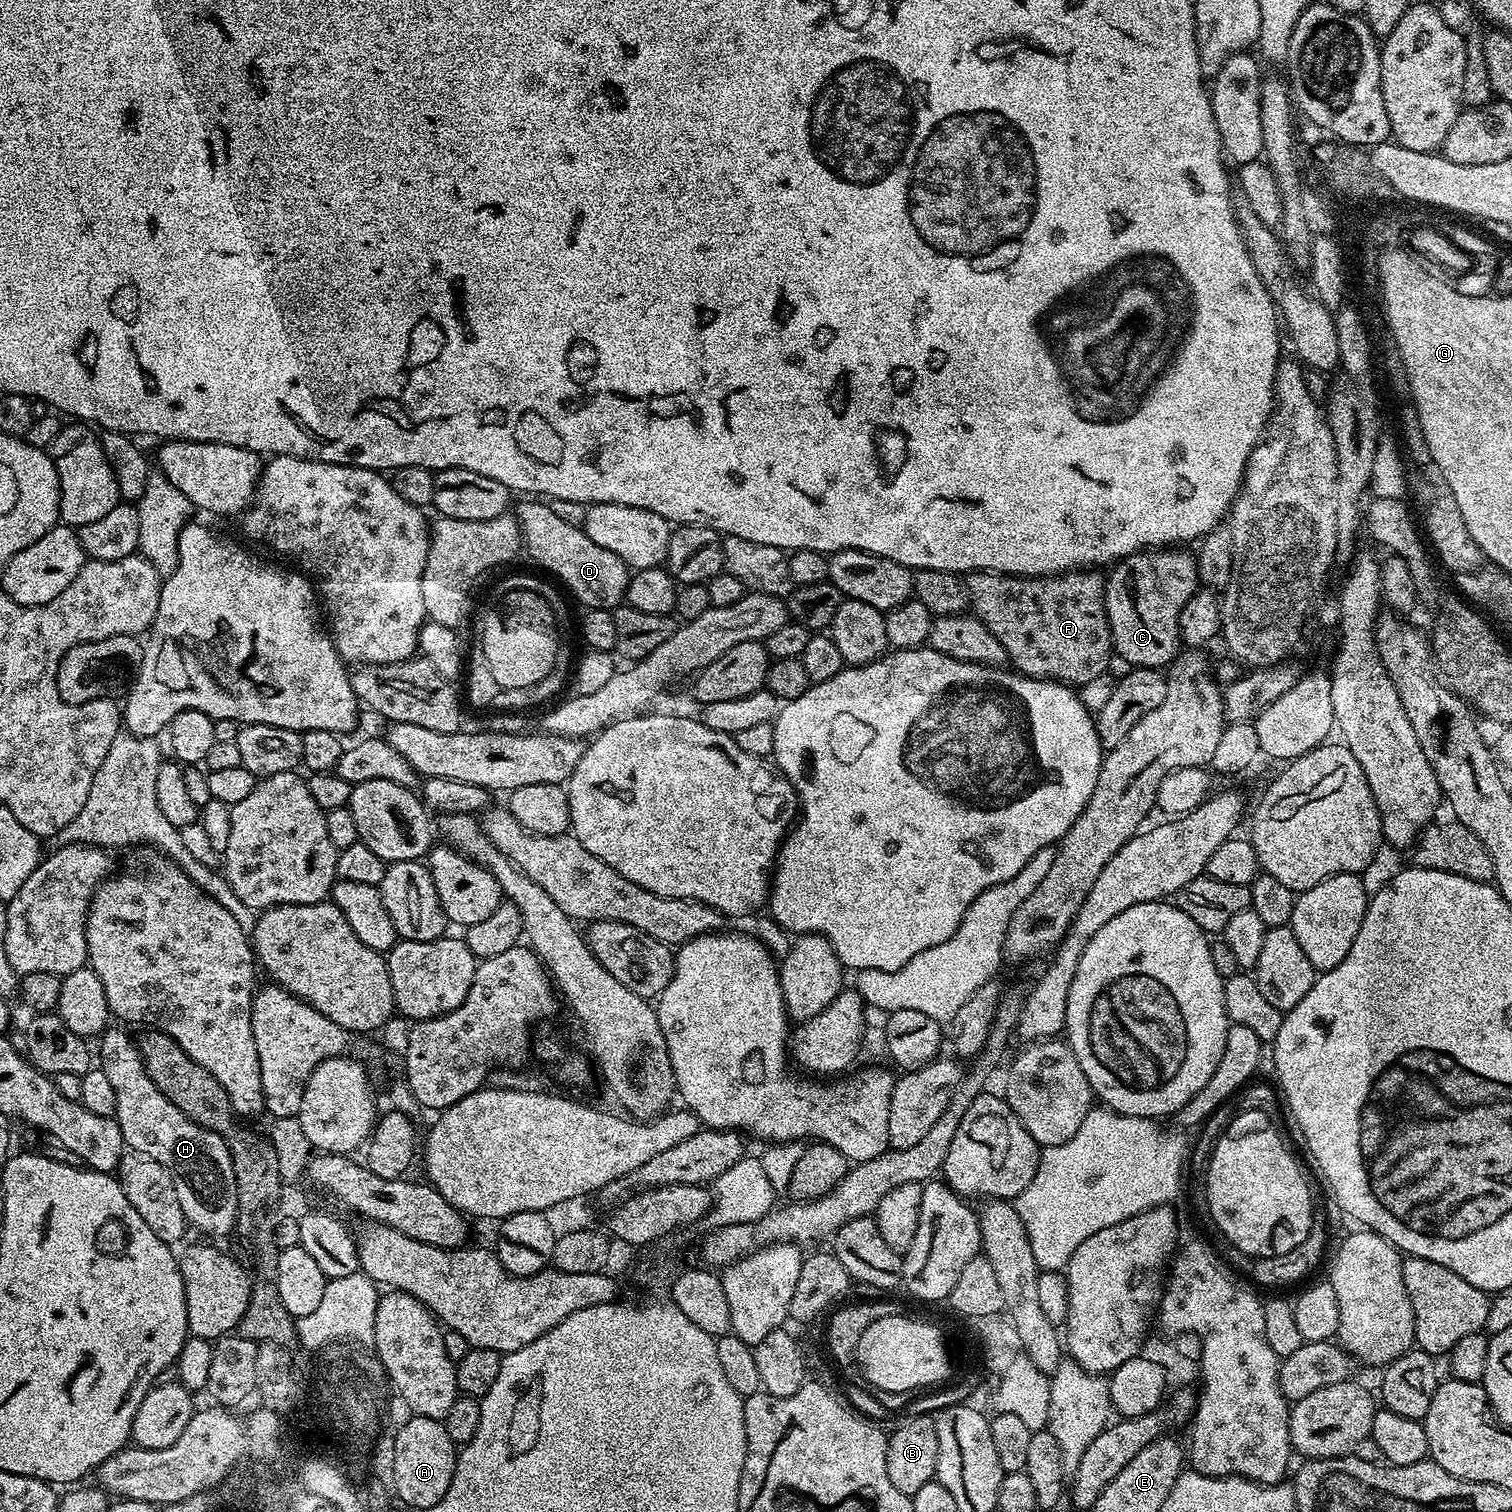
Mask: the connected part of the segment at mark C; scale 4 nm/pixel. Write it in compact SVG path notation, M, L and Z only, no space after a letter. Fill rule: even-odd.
M1176 546L1159 550L1145 550L1126 556L1107 573L1104 585L1104 601L1106 614L1112 631L1112 647L1115 655L1125 660L1125 665L1134 668L1163 669L1171 665L1182 648L1178 618L1182 614L1182 606L1198 591L1196 562L1191 551L1179 552Z

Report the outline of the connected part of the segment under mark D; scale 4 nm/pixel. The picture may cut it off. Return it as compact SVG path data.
M536 498L525 500L528 501L520 509L515 509L514 515L520 524L523 547L532 555L533 562L553 572L584 603L585 609L615 609L625 599L628 590L628 565L618 558L618 554L610 554L610 550L590 542L583 527L562 522L562 518L552 512L551 503Z

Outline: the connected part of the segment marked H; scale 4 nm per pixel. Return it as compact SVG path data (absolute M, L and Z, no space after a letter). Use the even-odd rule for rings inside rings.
M109 1027L99 1037L98 1067L106 1073L114 1086L114 1095L118 1097L114 1118L122 1130L125 1145L133 1153L146 1156L170 1170L182 1211L193 1229L196 1227L208 1236L231 1233L238 1214L238 1186L228 1141L186 1118L186 1114L150 1082L137 1041L133 1037L131 1040L123 1032L125 1029L120 1028Z

